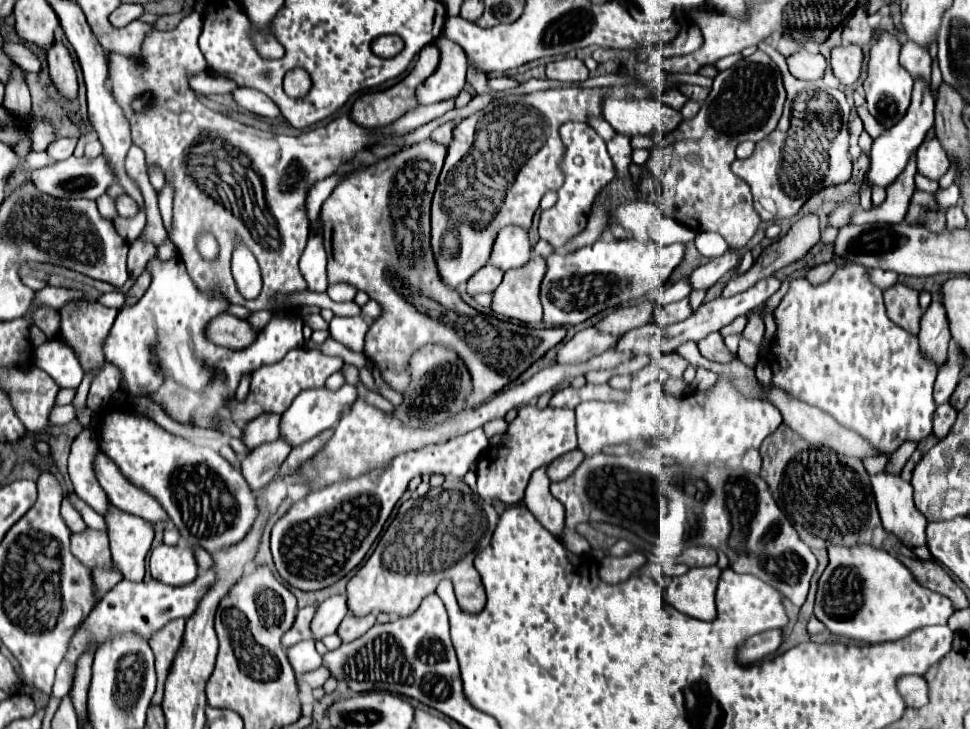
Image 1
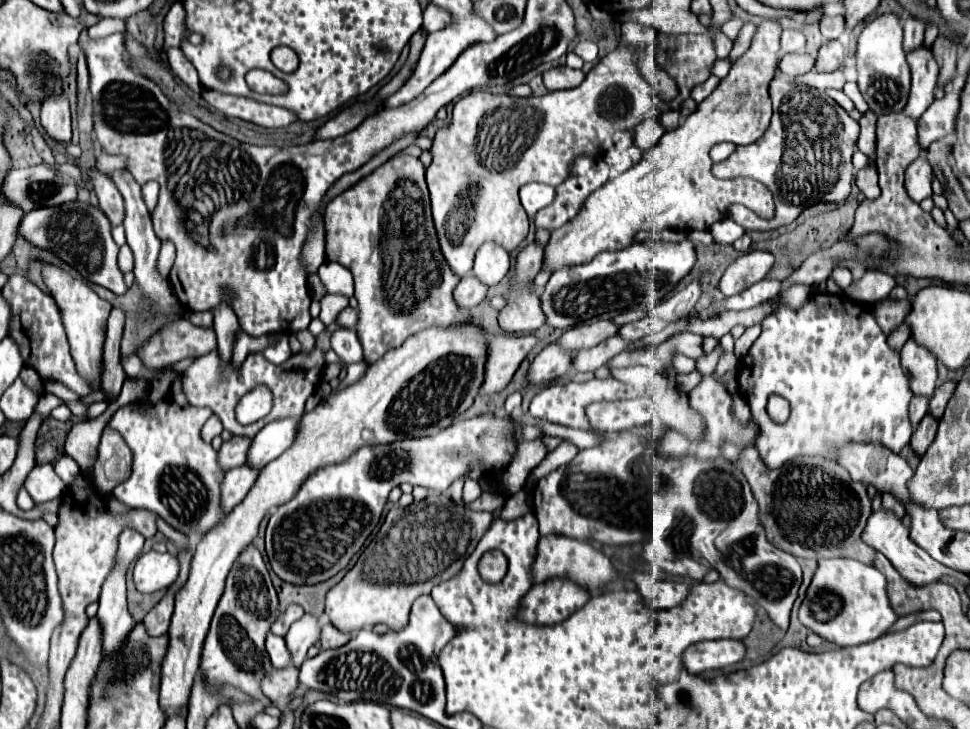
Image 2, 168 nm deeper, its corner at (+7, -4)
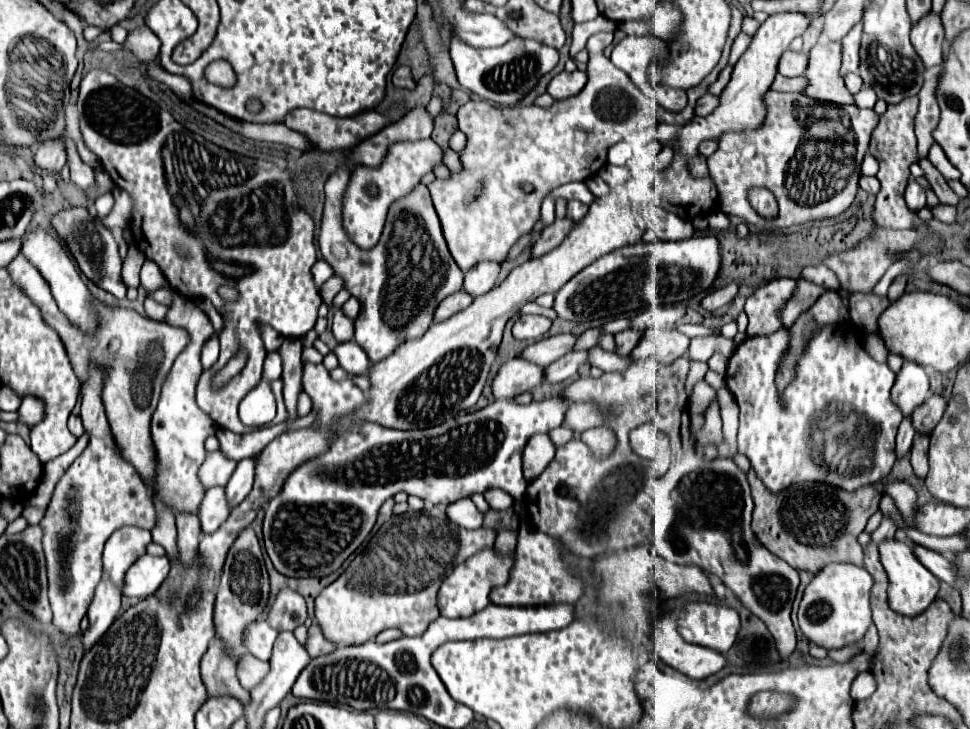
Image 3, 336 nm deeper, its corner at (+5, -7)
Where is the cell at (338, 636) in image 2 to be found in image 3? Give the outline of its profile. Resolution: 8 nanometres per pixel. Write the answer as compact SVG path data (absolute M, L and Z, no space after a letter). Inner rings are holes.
M312 624L308 628L308 640L306 640L304 648L310 654L310 658L316 658L316 656L322 656L322 654L330 654L336 646L322 636L322 630L320 630L318 624Z

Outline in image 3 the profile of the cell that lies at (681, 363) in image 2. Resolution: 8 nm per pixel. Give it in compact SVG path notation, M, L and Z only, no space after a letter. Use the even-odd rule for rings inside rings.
M692 362L690 364L690 374L688 374L688 394L692 390L692 386L704 378L704 374L708 372L708 364L706 362Z

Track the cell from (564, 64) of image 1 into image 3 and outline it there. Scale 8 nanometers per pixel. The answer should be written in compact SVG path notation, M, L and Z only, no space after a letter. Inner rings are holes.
M560 72L558 76L552 78L550 86L548 86L548 94L554 100L566 100L576 96L582 88L586 86L586 72Z

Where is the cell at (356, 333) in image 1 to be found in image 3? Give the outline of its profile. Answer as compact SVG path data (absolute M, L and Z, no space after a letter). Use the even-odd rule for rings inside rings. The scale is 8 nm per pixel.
M354 340L338 344L334 348L334 354L338 356L338 362L346 370L348 376L364 376L370 368L370 360L366 352Z

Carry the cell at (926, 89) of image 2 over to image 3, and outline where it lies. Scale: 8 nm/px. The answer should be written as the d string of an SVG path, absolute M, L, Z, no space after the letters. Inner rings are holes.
M928 12L926 16L922 16L912 26L910 40L916 48L916 52L920 54L920 58L924 60L926 68L942 64L942 46L944 46L946 38L944 38L944 26L942 26L940 14Z

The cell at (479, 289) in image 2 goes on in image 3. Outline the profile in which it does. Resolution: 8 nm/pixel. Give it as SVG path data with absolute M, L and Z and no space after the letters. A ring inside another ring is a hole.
M462 290L456 292L456 294L446 296L446 298L438 304L438 308L436 308L436 312L434 312L434 322L442 322L442 320L454 316L456 312L464 310L472 300L474 300L474 298L472 298L472 296L466 296L466 292L462 292Z

